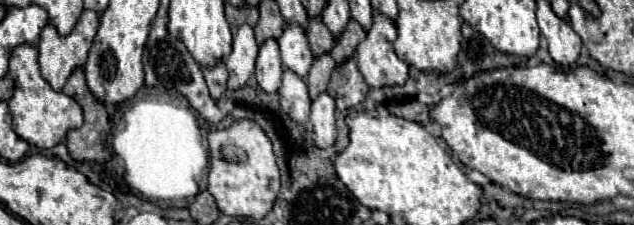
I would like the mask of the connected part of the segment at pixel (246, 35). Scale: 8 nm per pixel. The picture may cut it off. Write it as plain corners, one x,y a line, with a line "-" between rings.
247,23
237,25
237,33
233,37
233,49
225,57
227,73
229,73
229,89
245,85
247,79
253,75
255,59
257,59
257,41
253,35
253,27

